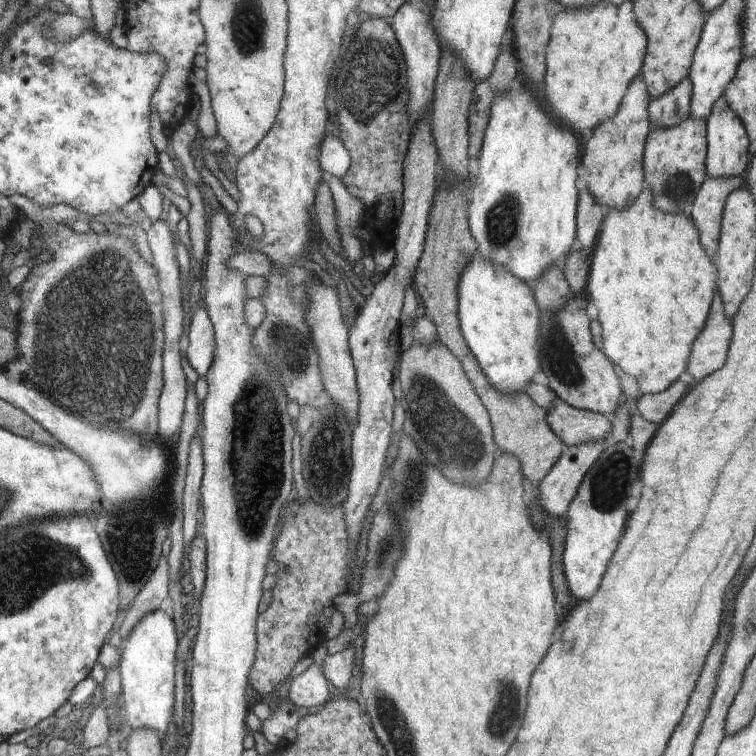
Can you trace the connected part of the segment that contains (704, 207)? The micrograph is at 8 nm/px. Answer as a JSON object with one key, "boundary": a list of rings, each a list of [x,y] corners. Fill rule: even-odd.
{"boundary":[[[745,173],[731,177],[707,175],[691,206],[690,217],[700,230],[701,242],[711,257],[716,256],[721,235],[721,218],[730,194],[742,186]]]}

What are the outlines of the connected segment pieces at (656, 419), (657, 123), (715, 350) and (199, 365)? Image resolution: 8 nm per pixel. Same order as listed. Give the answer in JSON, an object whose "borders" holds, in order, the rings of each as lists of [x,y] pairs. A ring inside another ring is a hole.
{"borders":[[[[680,378],[662,392],[656,394],[644,393],[637,400],[637,410],[647,421],[660,426],[673,412],[677,402],[688,392],[690,387]]],[[[683,78],[666,93],[653,98],[651,122],[654,127],[671,127],[691,115],[692,82]]],[[[716,298],[716,306],[711,306],[711,309],[712,318],[707,318],[708,326],[704,328],[704,334],[700,334],[696,346],[691,348],[692,366],[687,366],[687,371],[694,377],[694,384],[724,366],[731,346],[734,327],[724,312],[723,299]]],[[[204,299],[197,304],[189,326],[187,360],[198,376],[204,378],[214,354],[214,331],[205,309]]]]}

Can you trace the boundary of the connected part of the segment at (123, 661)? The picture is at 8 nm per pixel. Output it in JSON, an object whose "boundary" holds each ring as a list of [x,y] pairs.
{"boundary":[[[159,608],[150,611],[132,627],[129,637],[123,640],[119,660],[123,709],[126,710],[124,720],[132,729],[152,727],[161,740],[170,729],[174,712],[174,666],[179,641],[174,623],[170,616],[166,612],[160,612]]]}

